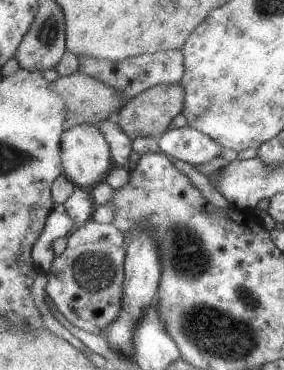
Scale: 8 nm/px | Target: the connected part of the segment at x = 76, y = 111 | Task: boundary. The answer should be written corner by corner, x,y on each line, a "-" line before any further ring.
80,72
67,77
59,77
51,82
49,86
51,86
51,90
55,90
57,94
61,94
65,98
67,112
69,112
64,125
66,130
81,124
98,127
103,120
109,119
112,115
117,116
119,110
123,107
123,100
125,100
125,94
121,90
117,90
113,86
107,86
107,84
99,82
98,78

